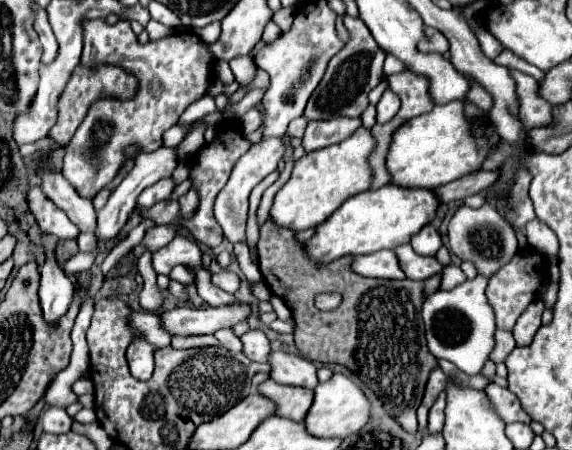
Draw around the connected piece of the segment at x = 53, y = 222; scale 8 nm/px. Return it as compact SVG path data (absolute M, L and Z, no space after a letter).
M34 186L26 194L26 202L28 202L28 208L42 230L56 234L62 240L78 238L76 226L72 222L68 222L68 216L58 206L54 206L52 200L48 200L38 186Z

